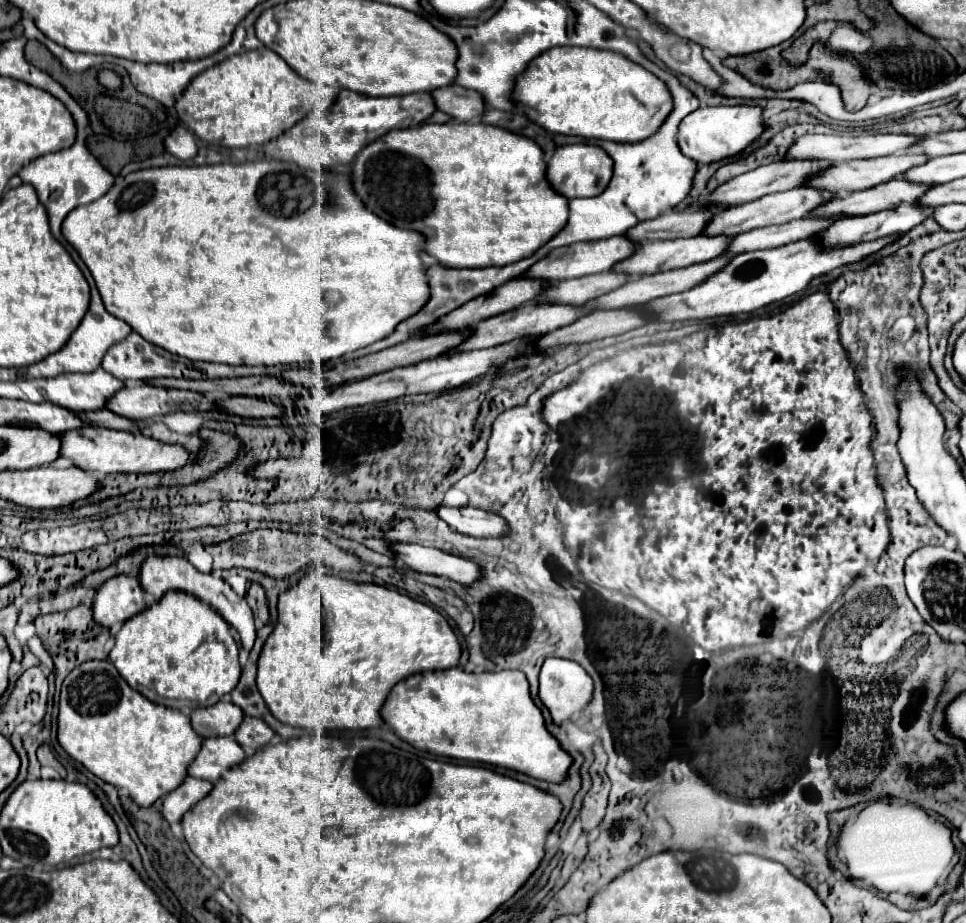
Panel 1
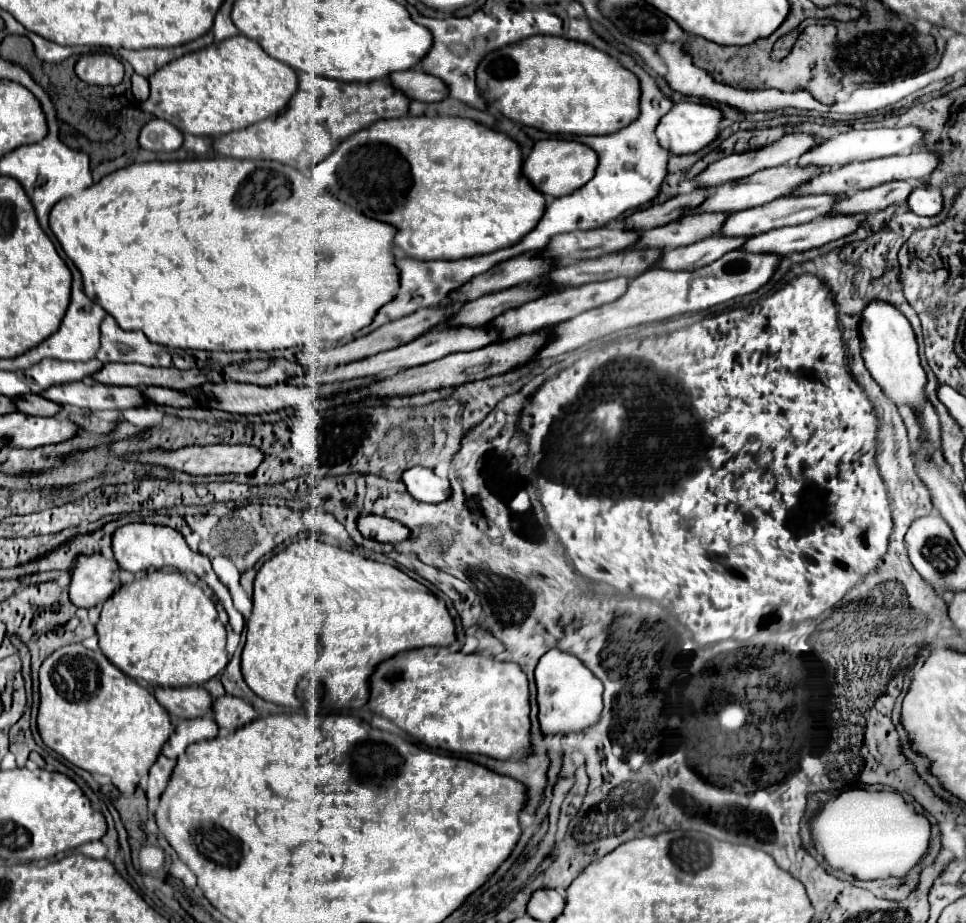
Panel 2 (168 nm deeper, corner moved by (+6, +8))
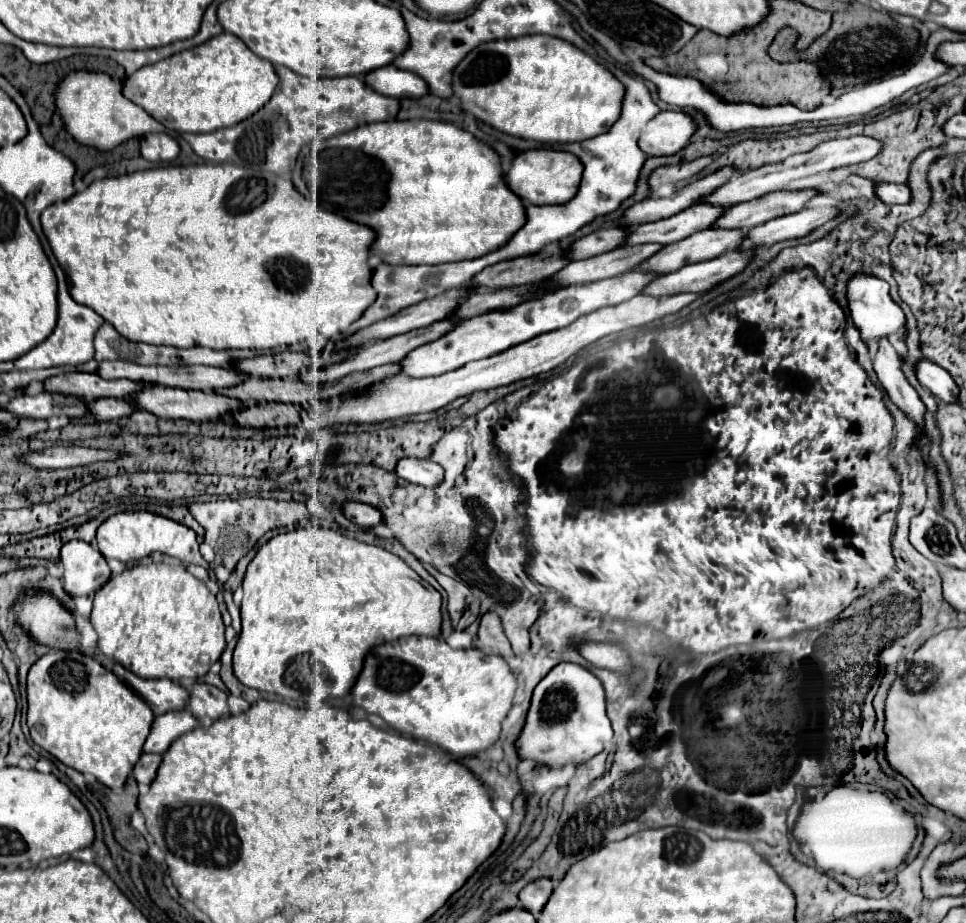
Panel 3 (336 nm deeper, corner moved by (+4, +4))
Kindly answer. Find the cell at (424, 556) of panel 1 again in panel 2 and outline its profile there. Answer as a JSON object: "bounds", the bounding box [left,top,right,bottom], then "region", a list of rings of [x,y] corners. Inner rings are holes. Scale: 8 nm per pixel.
{"bounds":[358,515,410,545],"region":[[[364,515],[358,519],[358,529],[366,539],[376,539],[380,543],[398,545],[410,539],[410,529],[398,521],[378,517],[378,515]]]}

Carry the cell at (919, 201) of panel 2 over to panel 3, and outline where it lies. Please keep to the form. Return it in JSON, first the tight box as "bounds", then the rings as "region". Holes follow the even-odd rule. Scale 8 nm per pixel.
{"bounds":[874,183,910,203],"region":[[[874,183],[874,195],[884,203],[908,203],[910,201],[910,189],[906,185],[896,183]]]}

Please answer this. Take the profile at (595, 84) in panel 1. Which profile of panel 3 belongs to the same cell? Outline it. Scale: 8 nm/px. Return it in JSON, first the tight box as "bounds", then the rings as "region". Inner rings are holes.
{"bounds":[450,35,624,145],"region":[[[524,35],[518,39],[498,39],[478,45],[464,57],[464,61],[460,61],[460,65],[456,65],[450,85],[462,109],[476,119],[512,137],[548,145],[576,143],[604,133],[620,117],[624,99],[624,85],[604,65],[596,63],[572,43],[552,35]]]}

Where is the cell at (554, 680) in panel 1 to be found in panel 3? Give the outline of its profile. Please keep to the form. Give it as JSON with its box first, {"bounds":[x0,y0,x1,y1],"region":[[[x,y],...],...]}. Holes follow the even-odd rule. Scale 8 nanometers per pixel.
{"bounds":[516,663,612,769],"region":[[[560,663],[534,687],[516,749],[520,759],[530,759],[548,769],[562,769],[568,763],[582,765],[590,761],[590,757],[600,753],[610,741],[612,727],[606,717],[602,683],[582,665]],[[566,705],[570,705],[570,709],[564,713]]]}

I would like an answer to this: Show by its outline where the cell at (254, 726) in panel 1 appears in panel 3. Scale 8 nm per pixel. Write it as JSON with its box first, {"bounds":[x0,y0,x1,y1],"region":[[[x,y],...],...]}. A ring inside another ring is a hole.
{"bounds":[182,683,230,721],"region":[[[192,683],[192,685],[182,685],[184,689],[188,689],[188,711],[194,717],[208,717],[212,721],[230,715],[228,707],[226,707],[226,693],[220,691],[214,685],[206,685],[206,683]]]}

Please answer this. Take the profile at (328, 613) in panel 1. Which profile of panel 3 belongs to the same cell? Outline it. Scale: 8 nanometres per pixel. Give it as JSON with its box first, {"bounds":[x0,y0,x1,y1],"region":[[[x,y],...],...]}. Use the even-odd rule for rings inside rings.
{"bounds":[232,523,440,701],"region":[[[314,523],[274,535],[264,543],[246,567],[242,589],[242,631],[232,657],[234,675],[252,689],[294,701],[300,701],[300,689],[292,685],[292,669],[300,661],[308,661],[308,685],[316,685],[320,701],[326,695],[346,697],[368,651],[404,635],[434,637],[440,631],[440,593],[398,555]]]}

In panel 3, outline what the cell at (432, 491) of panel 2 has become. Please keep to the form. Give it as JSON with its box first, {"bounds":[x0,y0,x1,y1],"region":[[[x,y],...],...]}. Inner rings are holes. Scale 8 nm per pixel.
{"bounds":[396,457,444,487],"region":[[[404,457],[396,463],[396,475],[422,485],[422,487],[434,487],[442,481],[442,473],[444,469],[440,469],[438,463],[430,461],[430,459],[416,459],[416,457]]]}

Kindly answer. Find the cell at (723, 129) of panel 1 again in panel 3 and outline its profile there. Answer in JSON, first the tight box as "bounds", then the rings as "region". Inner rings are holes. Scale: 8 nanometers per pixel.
{"bounds":[640,111,696,155],"region":[[[660,111],[640,133],[640,149],[646,155],[674,155],[692,139],[696,125],[680,111]]]}

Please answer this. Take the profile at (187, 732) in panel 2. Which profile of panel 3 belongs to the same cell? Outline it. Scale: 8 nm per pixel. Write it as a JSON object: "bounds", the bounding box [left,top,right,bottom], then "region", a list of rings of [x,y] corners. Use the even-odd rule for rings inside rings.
{"bounds":[144,711,198,753],"region":[[[190,711],[162,713],[152,721],[152,729],[144,743],[144,753],[164,753],[174,739],[198,727],[198,721]]]}

